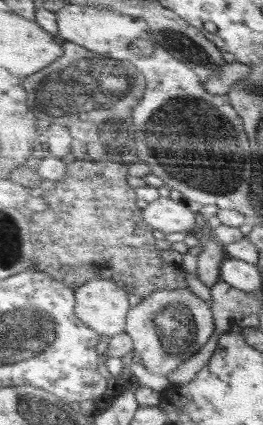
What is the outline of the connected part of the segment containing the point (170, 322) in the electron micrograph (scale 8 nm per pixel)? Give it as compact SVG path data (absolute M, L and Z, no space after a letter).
M191 289L163 290L133 308L129 314L127 332L133 338L142 364L151 373L168 377L210 344L217 332L216 317L211 302L205 301Z

